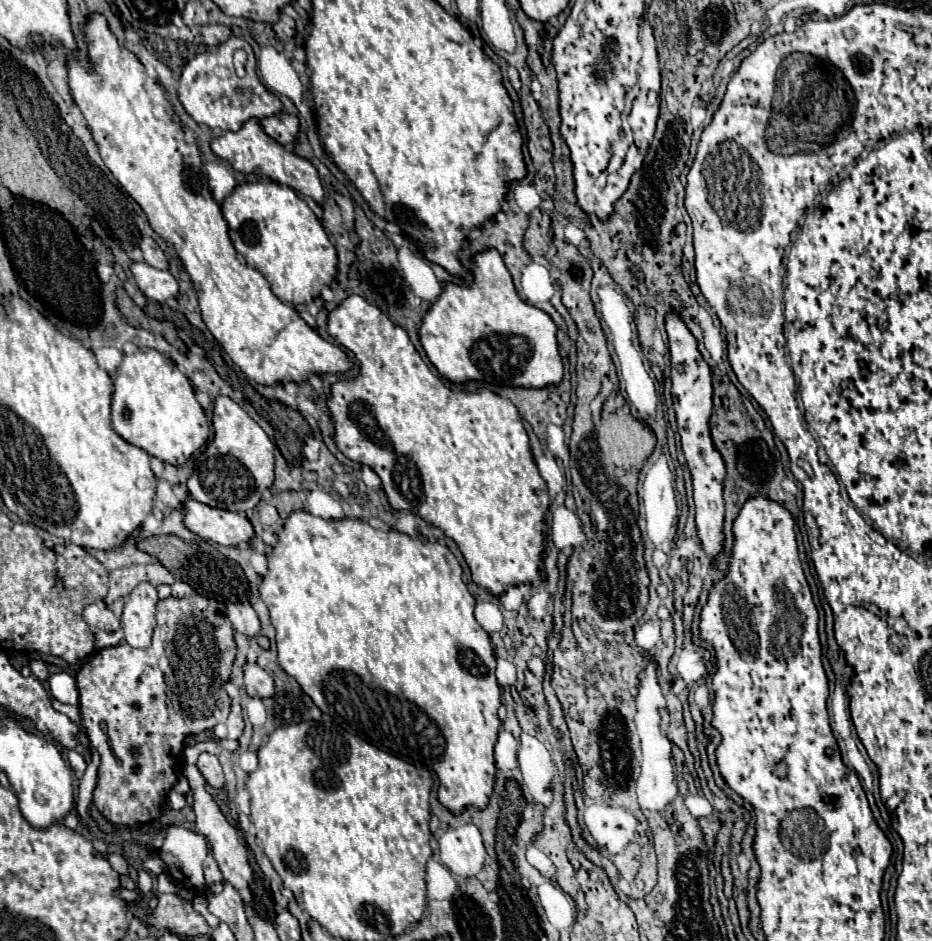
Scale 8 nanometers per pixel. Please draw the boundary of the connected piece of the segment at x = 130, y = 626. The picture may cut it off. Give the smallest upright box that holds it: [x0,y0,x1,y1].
[122,582,158,648]

